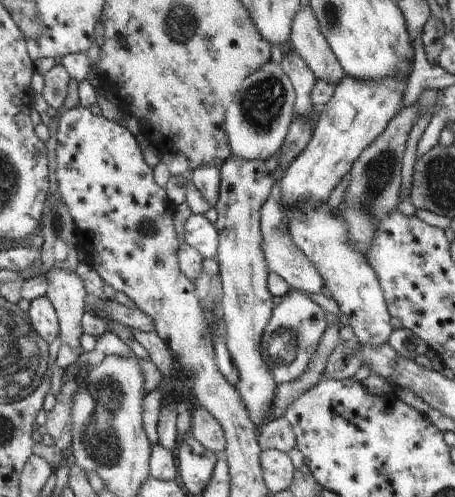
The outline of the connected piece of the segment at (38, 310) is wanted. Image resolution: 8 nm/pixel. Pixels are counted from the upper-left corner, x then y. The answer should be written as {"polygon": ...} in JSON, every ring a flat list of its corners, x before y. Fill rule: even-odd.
{"polygon":[[46,297,35,298,24,315,34,332,43,338,43,346,49,345,59,336,59,320,56,309]]}

